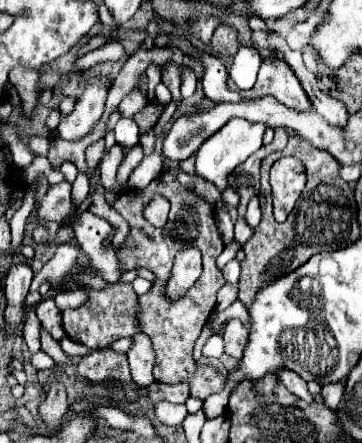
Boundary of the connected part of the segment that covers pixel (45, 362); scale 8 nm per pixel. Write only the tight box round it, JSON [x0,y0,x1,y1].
[31,350,55,370]

